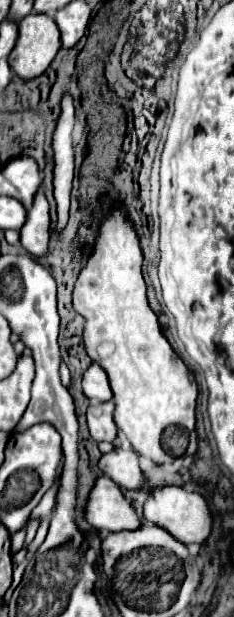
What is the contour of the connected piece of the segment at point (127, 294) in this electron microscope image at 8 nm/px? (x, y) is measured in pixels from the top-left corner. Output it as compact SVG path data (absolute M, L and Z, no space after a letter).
M113 209L99 229L95 251L91 253L85 269L81 269L79 273L79 279L73 291L73 307L87 321L83 341L85 341L89 357L97 361L109 375L113 401L115 401L115 423L119 431L123 431L123 435L129 439L129 443L139 455L145 455L161 465L161 463L173 463L173 457L167 455L161 447L161 433L165 431L165 427L183 425L185 429L193 429L191 437L197 437L195 433L197 389L191 379L191 371L185 367L185 363L179 359L179 355L171 349L171 345L163 337L161 327L157 323L157 315L151 311L147 303L145 281L141 275L141 261L143 261L143 255L141 255L137 233L127 221L125 211Z

